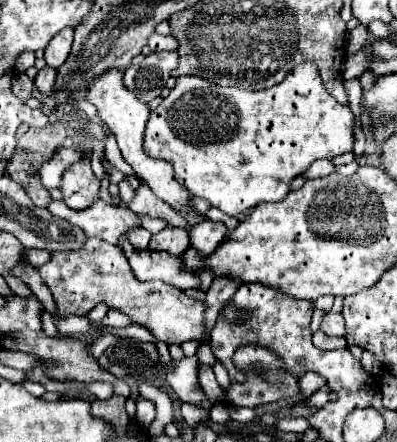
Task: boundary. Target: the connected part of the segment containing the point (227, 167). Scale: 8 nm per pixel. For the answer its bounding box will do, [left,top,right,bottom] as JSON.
[145,62,355,218]

